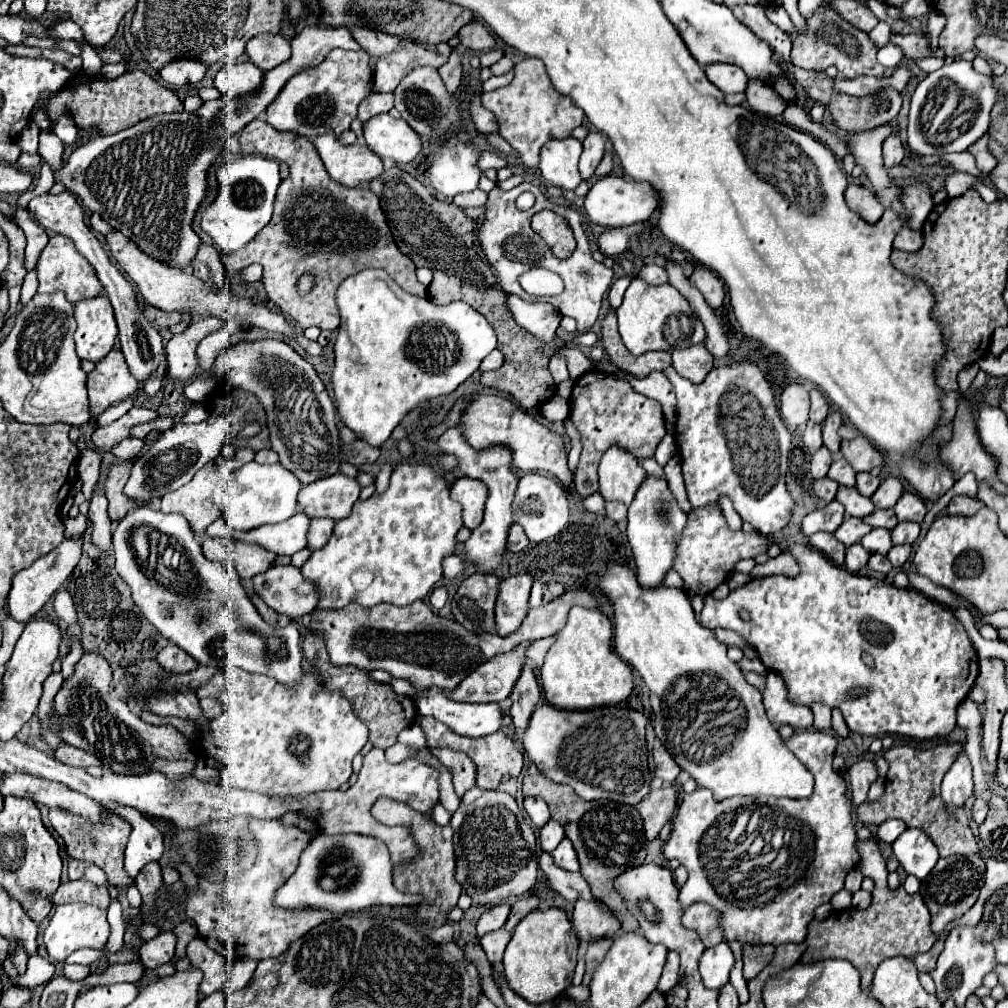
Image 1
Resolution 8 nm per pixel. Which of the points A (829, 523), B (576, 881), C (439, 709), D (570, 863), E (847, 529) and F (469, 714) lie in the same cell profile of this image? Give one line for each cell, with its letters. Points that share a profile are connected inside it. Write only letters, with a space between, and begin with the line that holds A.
A
B
C F
D
E

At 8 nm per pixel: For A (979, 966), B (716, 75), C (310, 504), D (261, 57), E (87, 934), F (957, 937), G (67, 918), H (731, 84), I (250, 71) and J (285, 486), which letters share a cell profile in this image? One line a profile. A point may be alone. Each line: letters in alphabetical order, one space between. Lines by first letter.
A F
B H
C
D
E G
I
J

